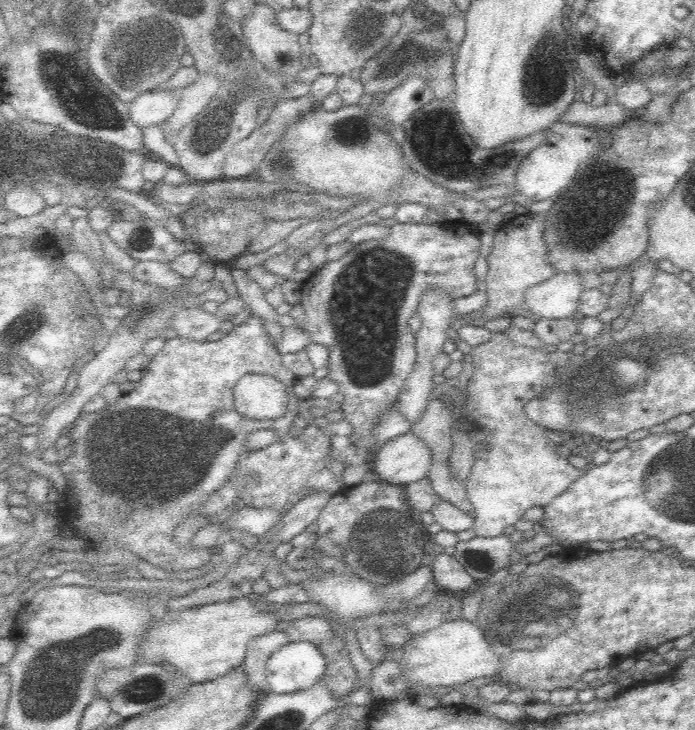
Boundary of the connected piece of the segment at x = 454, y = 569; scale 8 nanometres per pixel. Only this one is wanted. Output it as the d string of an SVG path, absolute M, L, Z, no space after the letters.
M439 553L432 555L428 561L433 572L433 586L440 591L462 592L462 590L473 590L479 585L453 555Z

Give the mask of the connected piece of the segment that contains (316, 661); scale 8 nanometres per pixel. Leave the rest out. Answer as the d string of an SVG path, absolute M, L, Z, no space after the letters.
M290 642L272 654L266 666L271 693L294 694L308 690L322 680L326 660L312 642Z

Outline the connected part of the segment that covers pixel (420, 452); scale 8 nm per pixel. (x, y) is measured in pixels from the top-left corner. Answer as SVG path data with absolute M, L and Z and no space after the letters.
M411 430L376 450L374 476L393 485L406 486L427 477L432 451Z

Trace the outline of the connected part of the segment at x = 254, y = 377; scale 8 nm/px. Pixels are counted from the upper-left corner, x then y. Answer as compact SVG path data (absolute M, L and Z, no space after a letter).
M248 374L234 388L236 412L248 419L283 418L287 402L285 384L270 375Z

